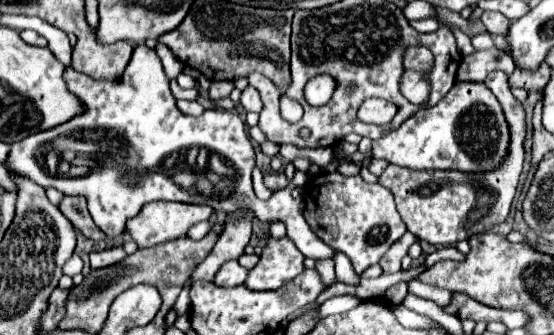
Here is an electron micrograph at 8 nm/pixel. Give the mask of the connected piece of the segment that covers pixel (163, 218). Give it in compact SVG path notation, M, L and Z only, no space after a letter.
M148 202L138 216L126 222L126 232L140 248L162 244L184 236L194 224L208 220L210 206L194 206L182 202Z

